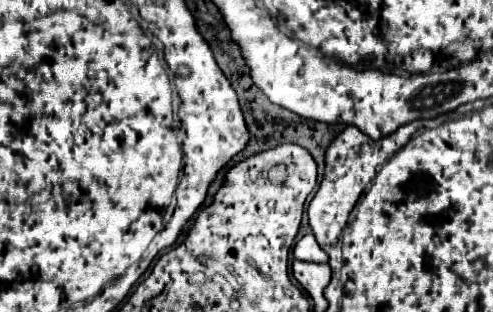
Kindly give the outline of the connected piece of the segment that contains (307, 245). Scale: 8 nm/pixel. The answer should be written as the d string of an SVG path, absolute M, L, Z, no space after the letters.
M313 234L303 236L297 246L295 246L295 258L297 260L305 260L305 262L327 262L327 254L323 252L323 248L317 244Z

